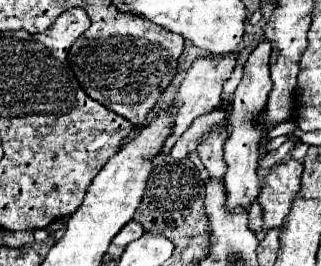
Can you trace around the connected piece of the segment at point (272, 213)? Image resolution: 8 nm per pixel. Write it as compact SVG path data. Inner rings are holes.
M287 159L269 169L265 175L265 185L259 191L257 201L263 207L263 231L267 233L273 227L283 227L289 207L301 185L303 165L295 159Z

